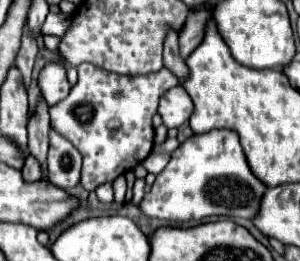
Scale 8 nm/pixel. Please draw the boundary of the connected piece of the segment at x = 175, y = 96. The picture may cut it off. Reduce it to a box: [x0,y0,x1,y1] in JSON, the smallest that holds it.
[158,85,194,127]

